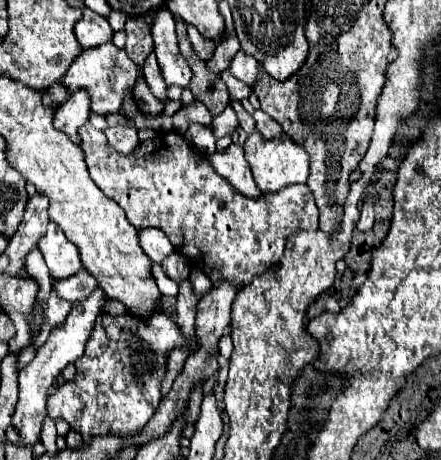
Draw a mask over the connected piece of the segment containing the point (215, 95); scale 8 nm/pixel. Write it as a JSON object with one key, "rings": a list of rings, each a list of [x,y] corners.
{"rings":[[[177,20],[177,40],[179,40],[179,50],[185,56],[189,68],[193,72],[191,82],[189,82],[189,90],[193,92],[195,100],[199,100],[207,106],[211,116],[217,116],[229,104],[227,86],[223,84],[223,80],[219,76],[209,72],[205,62],[195,54],[193,46],[187,38],[187,28],[181,20]]]}

